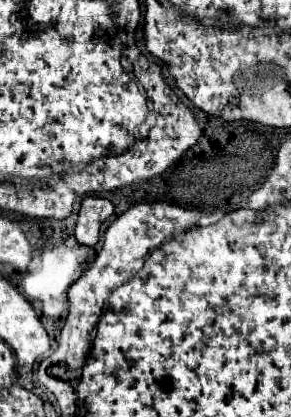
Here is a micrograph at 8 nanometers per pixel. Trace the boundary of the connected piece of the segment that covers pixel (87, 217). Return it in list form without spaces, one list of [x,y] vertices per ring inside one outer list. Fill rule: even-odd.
[[[85,197],[81,203],[77,227],[75,227],[75,237],[79,243],[93,247],[99,241],[99,231],[101,223],[113,213],[113,203],[109,199],[101,197]]]

